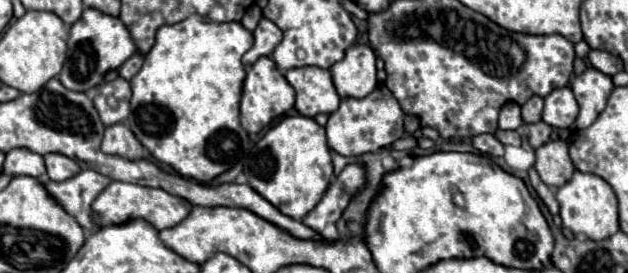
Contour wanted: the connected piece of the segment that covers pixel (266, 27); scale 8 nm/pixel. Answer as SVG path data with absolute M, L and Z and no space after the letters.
M263 17L263 19L259 21L257 29L253 31L253 39L255 39L253 47L243 55L243 63L245 63L245 65L255 63L259 57L271 55L273 49L281 43L283 33L281 33L281 29L279 29L273 21L269 21L269 19Z

